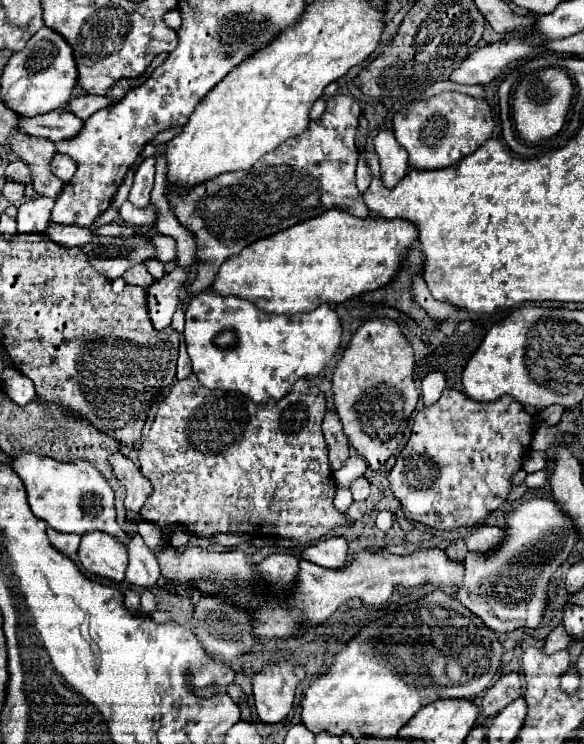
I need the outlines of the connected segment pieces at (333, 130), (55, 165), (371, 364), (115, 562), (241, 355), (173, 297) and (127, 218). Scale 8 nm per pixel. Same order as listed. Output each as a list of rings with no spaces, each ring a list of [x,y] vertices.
[[[335,94],[327,100],[319,120],[311,120],[305,132],[279,144],[275,152],[263,156],[249,170],[219,174],[193,188],[171,184],[171,188],[165,190],[175,218],[197,240],[197,274],[187,288],[189,294],[211,288],[219,266],[249,244],[319,216],[325,210],[339,208],[359,218],[369,216],[355,188],[355,166],[359,158],[355,134],[359,116],[361,108],[351,96]]]
[[[55,154],[55,156],[53,156],[53,162],[51,162],[51,172],[53,172],[61,182],[67,182],[67,180],[71,180],[71,176],[75,174],[75,164],[71,164],[71,158],[69,158],[69,156]]]
[[[389,318],[369,320],[353,334],[351,342],[347,344],[343,356],[335,366],[333,392],[335,392],[335,410],[343,422],[343,432],[349,438],[349,444],[355,446],[357,452],[367,460],[369,468],[377,472],[393,454],[397,454],[409,416],[419,400],[419,392],[413,382],[413,348],[393,320]]]
[[[95,530],[87,532],[81,538],[79,560],[83,568],[91,574],[109,578],[113,582],[125,580],[127,570],[127,546],[121,540],[115,540],[111,534]]]
[[[207,290],[189,302],[183,336],[193,364],[193,374],[203,386],[237,390],[251,400],[267,402],[283,398],[299,378],[317,376],[325,368],[341,344],[341,322],[327,304],[321,304],[307,314],[267,314],[243,298],[221,296],[215,290]]]
[[[177,266],[163,278],[151,282],[147,288],[147,312],[149,320],[157,330],[165,330],[171,324],[177,308],[177,294],[185,282],[185,268]]]
[[[125,202],[123,206],[121,206],[121,210],[119,210],[119,216],[123,218],[123,222],[125,224],[129,224],[129,226],[153,226],[155,224],[155,206],[153,204],[149,204],[147,208],[137,208],[137,206],[133,206],[131,202]]]

